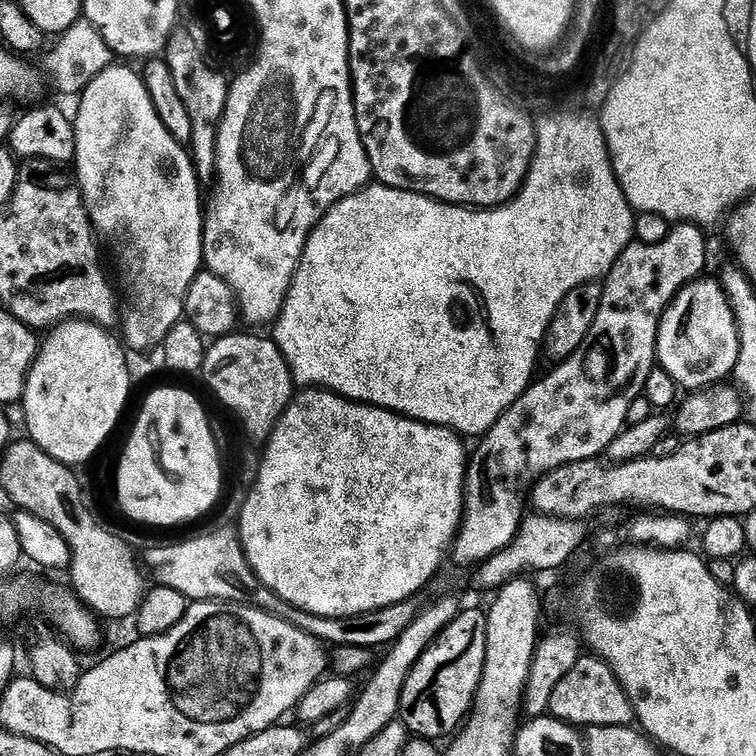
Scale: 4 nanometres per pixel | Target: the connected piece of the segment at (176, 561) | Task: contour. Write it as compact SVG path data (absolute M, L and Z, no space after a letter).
M220 526L214 532L196 534L174 542L150 545L144 552L145 562L161 570L159 581L178 590L187 599L213 599L223 595L222 588L257 587L258 581L245 558L239 533L232 527Z

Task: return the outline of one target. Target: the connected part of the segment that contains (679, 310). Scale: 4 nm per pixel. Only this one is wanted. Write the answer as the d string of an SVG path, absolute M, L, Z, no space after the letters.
M696 278L696 288L688 288L688 292L680 296L680 304L676 304L676 308L664 316L664 328L657 328L656 345L660 348L659 352L664 352L664 361L660 364L672 364L672 368L676 368L676 364L698 364L704 368L704 356L716 360L723 348L728 348L731 344L733 347L737 343L738 325L733 305L725 289L717 281L716 284L706 278Z

